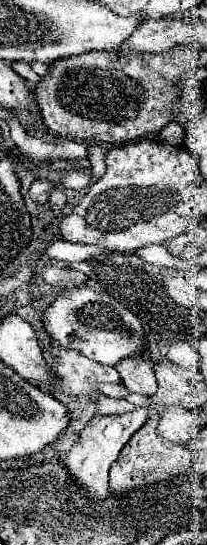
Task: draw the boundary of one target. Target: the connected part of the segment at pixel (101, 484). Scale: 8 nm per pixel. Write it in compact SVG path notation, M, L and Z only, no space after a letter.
M136 407L132 413L124 415L106 415L106 417L96 417L88 427L82 431L80 441L74 443L70 453L66 455L66 471L76 483L80 485L82 495L96 503L102 501L102 497L108 495L108 469L110 465L118 459L118 453L122 447L130 441L130 437L148 421L148 411L144 407Z

